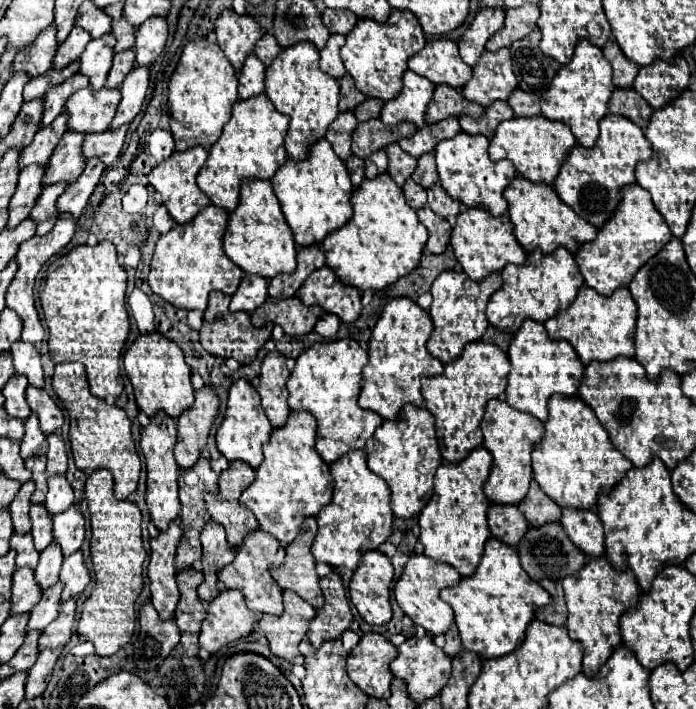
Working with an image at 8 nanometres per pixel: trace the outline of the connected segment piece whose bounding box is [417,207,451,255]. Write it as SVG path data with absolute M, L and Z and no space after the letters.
M423 207L417 211L419 221L429 229L429 241L427 241L427 251L433 255L439 255L445 251L445 247L449 245L449 237L451 237L451 225L443 219L437 217L429 207Z

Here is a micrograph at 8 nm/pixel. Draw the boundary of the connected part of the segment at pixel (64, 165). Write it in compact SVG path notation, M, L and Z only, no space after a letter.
M67 131L61 137L55 153L49 159L47 173L43 177L45 185L53 185L59 181L73 183L83 173L83 167L85 167L85 157L81 151L83 139L85 139L85 133L75 133L75 131Z

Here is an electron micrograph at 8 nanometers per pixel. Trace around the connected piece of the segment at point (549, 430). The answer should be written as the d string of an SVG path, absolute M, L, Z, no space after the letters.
M551 397L545 437L533 451L533 477L549 499L563 509L595 509L599 495L611 491L629 469L631 461L611 445L603 425L579 397Z

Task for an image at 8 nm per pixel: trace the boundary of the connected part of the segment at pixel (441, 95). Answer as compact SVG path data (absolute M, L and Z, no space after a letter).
M437 85L435 97L427 109L427 123L439 123L447 117L461 117L461 115L479 119L485 115L485 109L461 97L457 89L451 89L449 85Z

